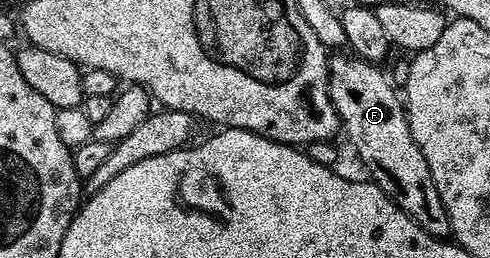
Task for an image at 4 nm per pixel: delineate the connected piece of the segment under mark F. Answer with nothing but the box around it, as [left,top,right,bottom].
[328,53,452,239]

